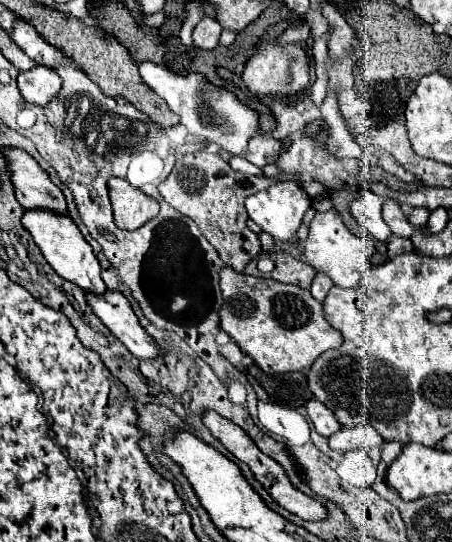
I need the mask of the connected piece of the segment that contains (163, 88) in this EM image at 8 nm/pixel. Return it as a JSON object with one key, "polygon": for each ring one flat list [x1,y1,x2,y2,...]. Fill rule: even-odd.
{"polygon":[[157,63,139,65,141,79,167,101,169,109,181,117,181,125,187,127,197,139,213,141,231,155,243,155,247,151,247,105,243,105,231,91,209,83,199,73,177,75]]}

